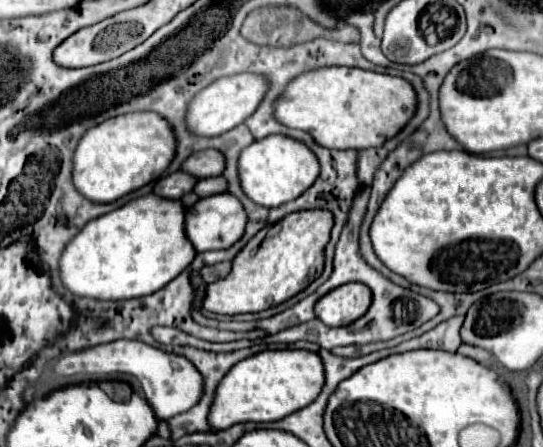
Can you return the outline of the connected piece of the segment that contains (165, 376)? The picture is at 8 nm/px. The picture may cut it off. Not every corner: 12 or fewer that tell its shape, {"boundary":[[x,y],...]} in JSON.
{"boundary":[[140,341],[66,353],[56,375],[130,373],[160,421],[202,395],[184,357]]}

